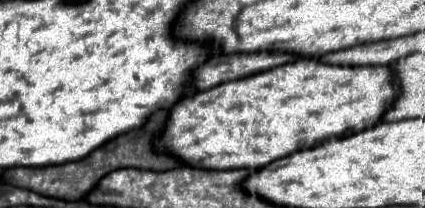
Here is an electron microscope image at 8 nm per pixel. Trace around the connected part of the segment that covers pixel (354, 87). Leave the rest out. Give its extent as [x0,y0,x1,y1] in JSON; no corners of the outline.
[157,58,401,170]

